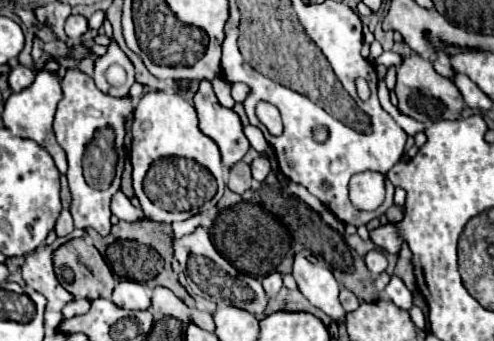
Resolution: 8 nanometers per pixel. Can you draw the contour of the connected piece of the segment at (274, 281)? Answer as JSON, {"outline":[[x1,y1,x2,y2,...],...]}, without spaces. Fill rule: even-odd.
{"outline":[[278,272,264,276,264,278,262,278,262,288,264,288,264,292,268,294,268,298,274,298,274,296,278,294,278,290,282,288,282,276,280,276]]}

